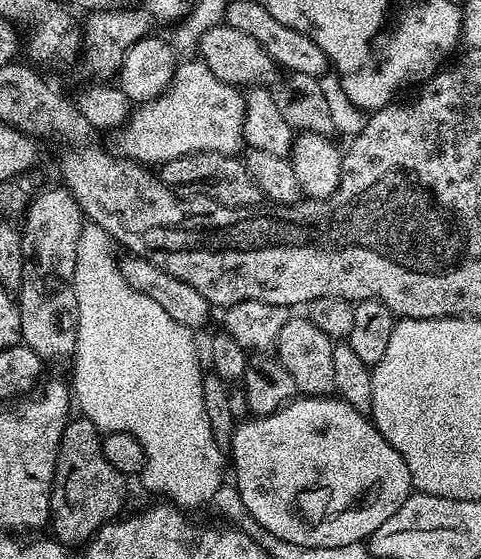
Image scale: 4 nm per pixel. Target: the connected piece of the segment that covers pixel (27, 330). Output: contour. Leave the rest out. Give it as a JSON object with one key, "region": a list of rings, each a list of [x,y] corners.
{"region":[[[66,186],[58,187],[47,188],[40,196],[38,193],[27,205],[19,237],[25,258],[23,282],[17,289],[21,340],[45,362],[70,361],[75,355],[75,344],[81,340],[78,336],[75,267],[85,217],[70,190]]]}

